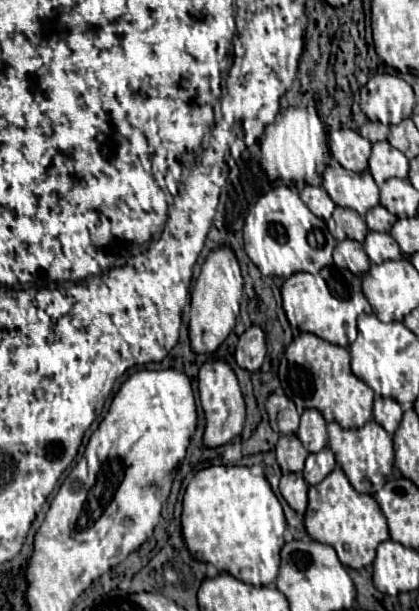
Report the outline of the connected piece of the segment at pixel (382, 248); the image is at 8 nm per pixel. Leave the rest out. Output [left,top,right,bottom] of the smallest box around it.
[364,232,402,264]

